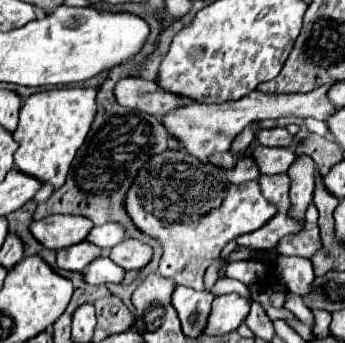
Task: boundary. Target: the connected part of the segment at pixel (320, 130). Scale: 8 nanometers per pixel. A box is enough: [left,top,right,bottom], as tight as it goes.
[305,118,329,136]

